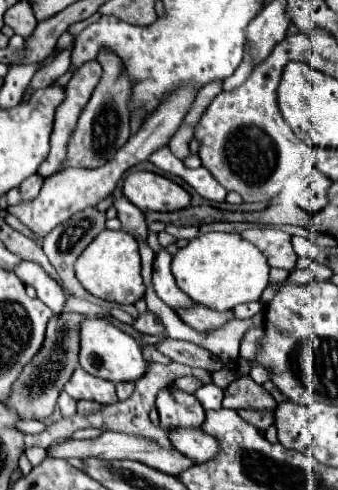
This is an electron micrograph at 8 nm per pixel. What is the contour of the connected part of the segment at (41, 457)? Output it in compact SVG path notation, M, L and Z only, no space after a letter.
M41 447L25 449L25 455L27 455L27 459L29 459L29 463L31 463L33 467L37 467L39 463L43 463L43 461L47 459L47 451L45 451L45 449L41 449Z

